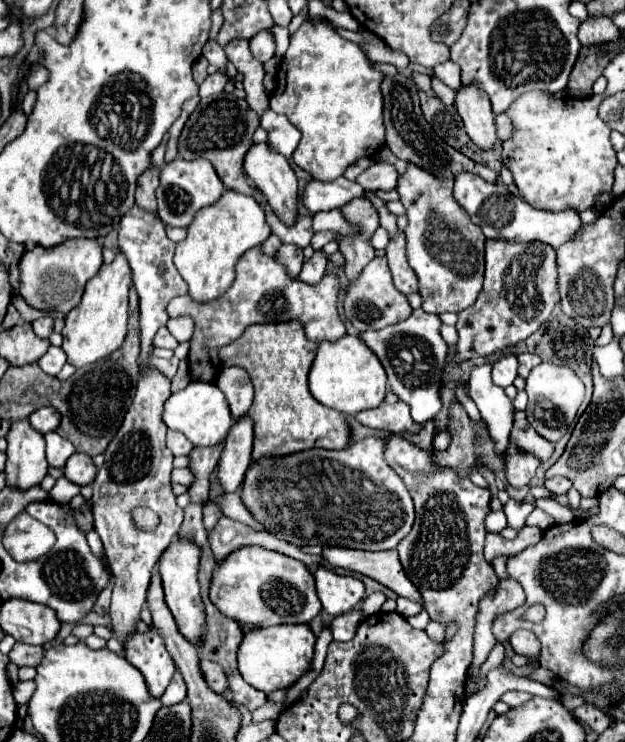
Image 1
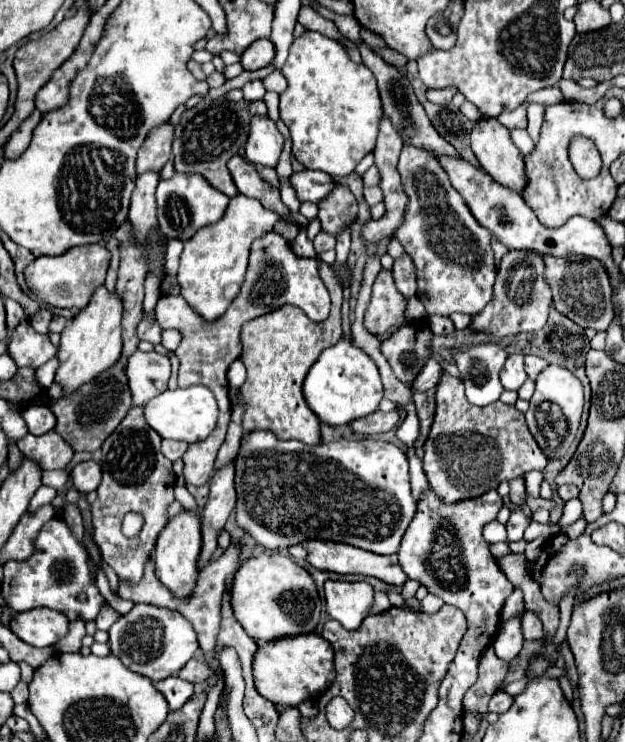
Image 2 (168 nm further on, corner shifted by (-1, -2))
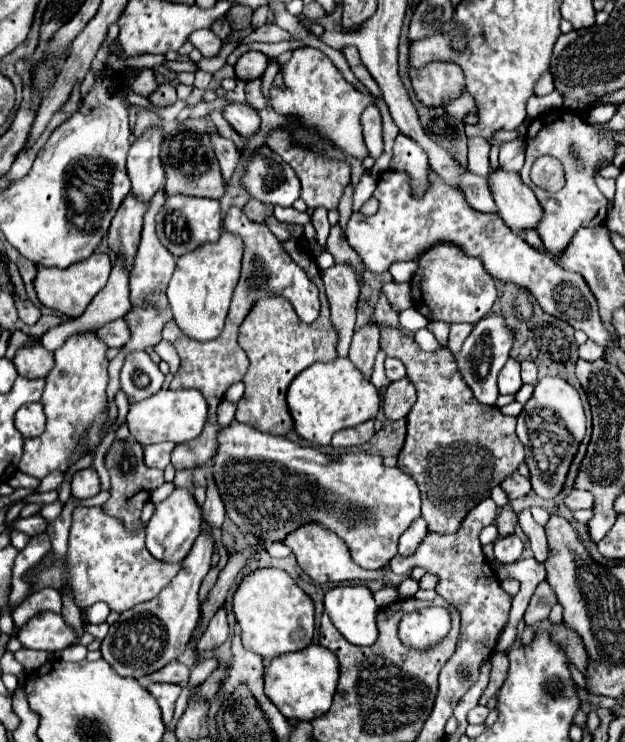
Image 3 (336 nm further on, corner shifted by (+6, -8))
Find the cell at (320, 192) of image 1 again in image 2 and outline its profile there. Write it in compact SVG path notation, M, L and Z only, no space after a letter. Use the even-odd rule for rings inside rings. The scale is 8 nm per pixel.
M301 170L293 172L289 176L289 184L295 190L299 202L319 202L323 196L331 192L333 178L325 172L315 172L315 170Z

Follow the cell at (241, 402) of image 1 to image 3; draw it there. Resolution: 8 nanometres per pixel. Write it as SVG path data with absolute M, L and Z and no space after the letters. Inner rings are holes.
M208 476L208 484L206 484L206 502L204 502L204 520L216 528L222 526L224 522L224 504L220 500L220 494L218 494L218 488L212 480L212 476Z

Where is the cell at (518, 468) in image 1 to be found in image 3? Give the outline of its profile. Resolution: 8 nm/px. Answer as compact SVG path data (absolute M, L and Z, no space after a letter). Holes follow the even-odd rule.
M510 504L502 506L500 516L498 516L498 520L496 520L496 526L498 526L498 538L512 534L516 522L518 522L518 514L512 510L512 506L510 506Z

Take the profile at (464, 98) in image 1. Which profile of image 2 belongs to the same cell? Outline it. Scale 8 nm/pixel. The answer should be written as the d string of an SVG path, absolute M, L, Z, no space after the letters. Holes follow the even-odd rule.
M483 118L479 124L475 124L473 132L471 132L471 148L481 164L481 168L501 186L521 194L527 186L527 172L525 172L525 164L523 164L523 154L517 150L517 146L511 142L509 130L505 126L501 126L497 120L493 118Z

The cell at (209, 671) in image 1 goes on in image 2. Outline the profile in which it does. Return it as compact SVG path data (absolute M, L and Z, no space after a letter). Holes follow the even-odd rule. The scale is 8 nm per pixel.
M191 660L191 662L187 662L181 670L179 670L179 678L183 678L183 680L189 680L189 682L201 682L201 680L205 680L207 676L211 676L213 674L213 670L205 664L205 662L199 662L199 660Z

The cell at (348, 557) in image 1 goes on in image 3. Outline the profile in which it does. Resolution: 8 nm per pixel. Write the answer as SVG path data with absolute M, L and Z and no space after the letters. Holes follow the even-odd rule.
M306 524L302 528L298 528L296 532L292 532L284 544L296 554L298 566L302 568L304 574L308 574L316 584L326 584L326 582L344 582L344 580L382 580L384 578L384 570L364 570L360 568L352 556L348 556L348 546L344 544L344 540L340 540L336 534L332 534L330 530L324 530L318 524Z

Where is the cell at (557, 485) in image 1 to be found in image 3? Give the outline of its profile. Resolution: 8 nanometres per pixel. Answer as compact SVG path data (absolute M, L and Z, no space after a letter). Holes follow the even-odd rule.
M573 490L564 499L565 505L572 511L582 509L592 509L594 496L591 492L582 490Z

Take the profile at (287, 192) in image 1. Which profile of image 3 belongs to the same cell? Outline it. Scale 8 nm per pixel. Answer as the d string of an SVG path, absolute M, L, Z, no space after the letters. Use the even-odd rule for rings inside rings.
M232 104L224 110L224 118L230 122L230 126L244 138L252 140L256 132L260 130L260 116L256 110L252 110L246 104Z

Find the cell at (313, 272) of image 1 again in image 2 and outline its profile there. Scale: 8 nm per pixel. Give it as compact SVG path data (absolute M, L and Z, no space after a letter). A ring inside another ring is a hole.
M321 230L321 232L315 236L313 244L315 244L317 254L321 254L321 252L325 252L325 250L335 248L335 236L333 236L333 234L329 234L329 232L323 232L323 230Z

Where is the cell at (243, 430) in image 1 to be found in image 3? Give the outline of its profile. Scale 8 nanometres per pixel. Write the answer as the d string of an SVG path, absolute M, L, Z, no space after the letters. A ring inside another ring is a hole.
M202 532L192 552L184 558L182 570L176 574L176 578L170 582L168 588L164 588L154 600L138 604L126 612L120 614L118 622L110 626L108 636L102 640L102 658L120 674L130 678L144 678L166 664L178 660L178 656L188 648L188 642L192 640L192 632L198 622L200 614L200 602L198 602L198 588L204 576L208 574L212 566L212 536Z

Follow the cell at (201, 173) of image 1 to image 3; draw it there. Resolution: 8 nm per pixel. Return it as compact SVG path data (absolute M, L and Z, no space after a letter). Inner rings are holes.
M168 196L162 210L156 216L156 234L158 240L174 254L182 256L196 250L204 242L216 242L222 230L222 212L220 202L210 198L194 198L194 196Z

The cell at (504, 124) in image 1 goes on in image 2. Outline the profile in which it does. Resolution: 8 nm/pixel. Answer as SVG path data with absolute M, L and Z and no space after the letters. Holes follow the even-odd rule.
M513 130L513 132L511 132L511 138L513 138L513 142L517 144L517 148L519 148L523 154L529 154L529 152L535 150L535 144L533 144L531 136L527 134L527 130Z

